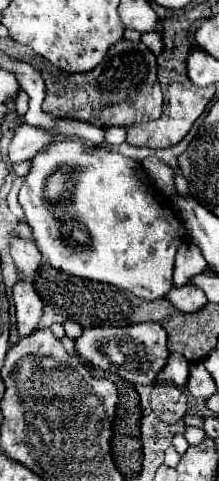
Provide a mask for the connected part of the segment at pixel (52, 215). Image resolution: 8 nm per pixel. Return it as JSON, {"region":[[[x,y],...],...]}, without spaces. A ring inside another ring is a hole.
{"region":[[[65,138],[65,140],[53,142],[51,146],[47,146],[47,150],[39,152],[31,160],[29,174],[25,176],[25,182],[23,182],[21,190],[19,190],[19,204],[21,204],[23,212],[25,212],[27,224],[33,230],[33,240],[35,240],[39,252],[43,254],[43,258],[53,268],[57,268],[57,270],[61,270],[65,274],[71,274],[71,276],[79,276],[79,278],[87,278],[87,280],[99,280],[99,282],[105,282],[105,284],[113,284],[113,286],[117,286],[121,290],[127,290],[127,292],[135,294],[137,298],[145,298],[145,300],[163,298],[169,292],[169,288],[173,286],[173,258],[175,258],[177,248],[185,240],[185,228],[177,220],[177,216],[173,214],[173,210],[167,206],[167,200],[161,198],[161,194],[157,192],[157,188],[141,172],[141,164],[137,160],[125,158],[119,152],[113,152],[113,150],[107,150],[107,148],[101,148],[101,146],[99,148],[97,146],[95,148],[91,148],[91,146],[87,148],[83,142],[73,140],[73,138]]]}

